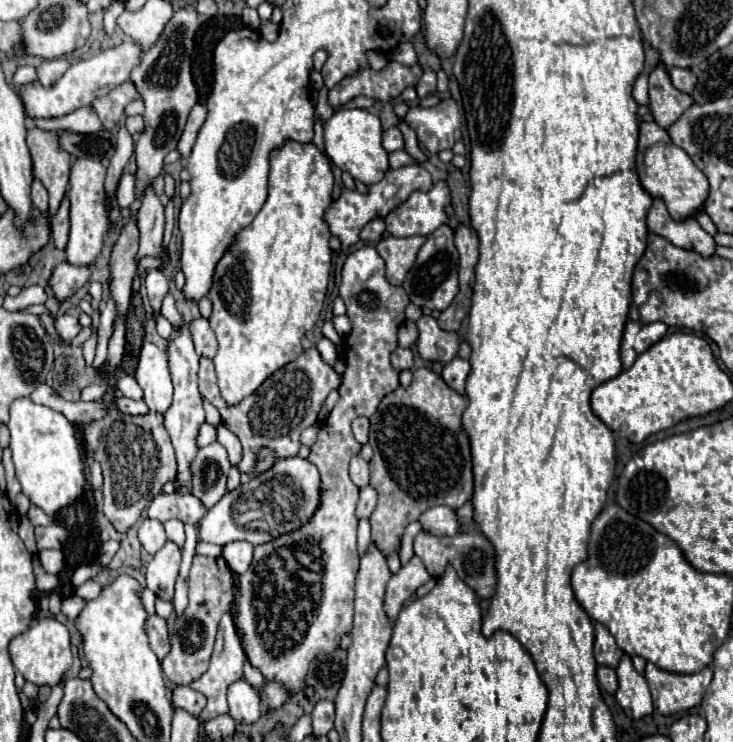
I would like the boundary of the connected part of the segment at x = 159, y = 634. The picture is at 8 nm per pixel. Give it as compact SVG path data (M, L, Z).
M149 616L149 624L147 624L147 636L149 636L149 644L155 650L157 658L163 660L169 652L169 636L167 636L167 622L161 616Z

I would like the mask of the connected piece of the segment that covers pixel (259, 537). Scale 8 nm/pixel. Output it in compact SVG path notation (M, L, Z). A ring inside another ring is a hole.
M299 456L277 460L269 470L227 492L201 520L199 538L209 544L225 546L235 540L247 540L253 546L267 544L273 538L303 528L321 504L321 474L315 464Z

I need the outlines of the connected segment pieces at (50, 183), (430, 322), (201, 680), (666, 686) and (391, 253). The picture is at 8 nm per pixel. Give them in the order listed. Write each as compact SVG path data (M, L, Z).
M37 128L27 132L27 146L33 162L33 176L39 178L49 192L49 210L45 212L45 218L51 218L57 212L69 182L69 154L57 152L55 132Z
M421 316L417 322L419 338L417 352L427 362L439 362L441 366L449 364L459 350L459 338L455 332L441 330L433 316Z
M225 614L219 622L219 630L217 630L217 640L215 640L215 646L213 646L213 654L211 654L211 662L209 662L209 668L205 674L201 674L197 680L193 680L189 686L201 694L207 696L207 706L205 706L205 712L201 712L201 720L207 722L211 718L217 718L221 714L227 712L227 688L229 684L237 682L243 678L243 664L245 664L245 652L241 648L241 642L239 642L239 636L237 636L237 630L235 630L235 624L233 624L233 618L229 614Z
M651 662L645 670L655 710L663 716L671 716L681 710L699 706L712 677L713 672L673 674L657 668Z
M387 236L377 242L377 252L385 260L387 274L385 278L389 284L403 284L405 274L409 268L415 264L415 256L425 242L425 236L409 236L409 238L397 238L397 236Z

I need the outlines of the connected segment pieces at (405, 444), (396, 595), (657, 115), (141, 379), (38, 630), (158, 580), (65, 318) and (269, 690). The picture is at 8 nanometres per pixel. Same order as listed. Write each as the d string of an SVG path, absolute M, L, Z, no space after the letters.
M419 368L413 372L413 382L409 388L397 388L387 394L377 412L371 416L369 444L373 448L371 466L371 486L379 494L375 512L371 514L371 542L377 550L389 558L389 554L399 552L401 534L409 522L433 506L449 506L451 510L461 508L473 494L473 470L471 470L471 448L461 426L461 414L467 408L467 398L453 392L439 374L429 368Z
M413 556L407 566L403 566L397 574L391 576L391 580L387 584L387 592L385 592L385 602L383 602L383 610L385 610L385 614L389 618L389 622L397 620L397 614L401 612L403 604L429 578L431 576L429 576L427 568L423 566L423 562L417 556Z
M657 66L649 76L649 108L655 122L667 130L691 104L693 100L689 100L689 94L677 92L665 68Z
M145 342L139 354L135 378L145 392L145 404L157 414L165 412L165 408L169 408L169 400L173 400L173 384L169 380L165 350Z
M47 616L39 620L35 626L31 626L27 632L19 634L9 644L11 660L17 672L23 674L27 682L33 682L37 686L55 686L65 678L65 672L71 668L71 642L67 628L57 622L53 616Z
M165 544L147 564L147 588L163 600L173 600L175 582L179 576L181 550L175 544Z
M61 314L61 316L55 318L55 330L63 340L71 340L71 338L77 336L77 332L81 332L81 326L79 326L75 316Z
M273 682L265 688L265 696L261 696L263 702L263 710L265 712L273 712L277 710L285 700L289 698L289 690L281 684L281 682Z

